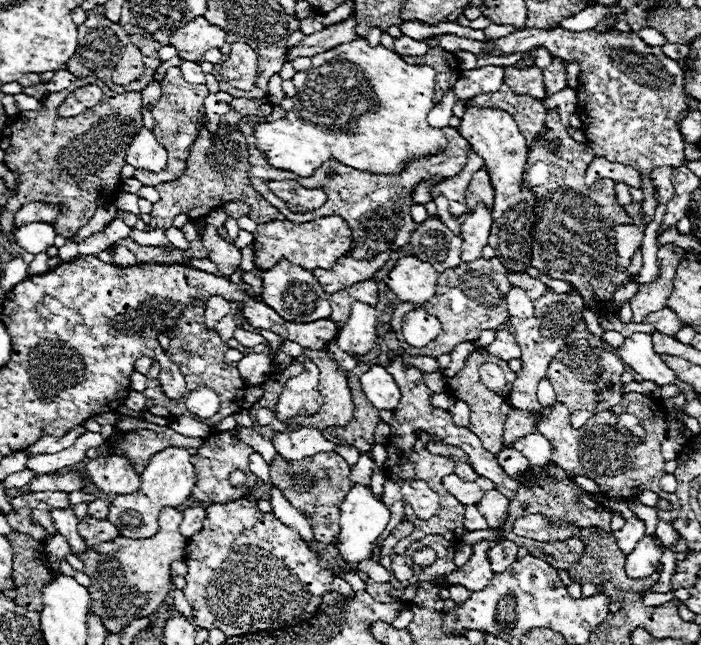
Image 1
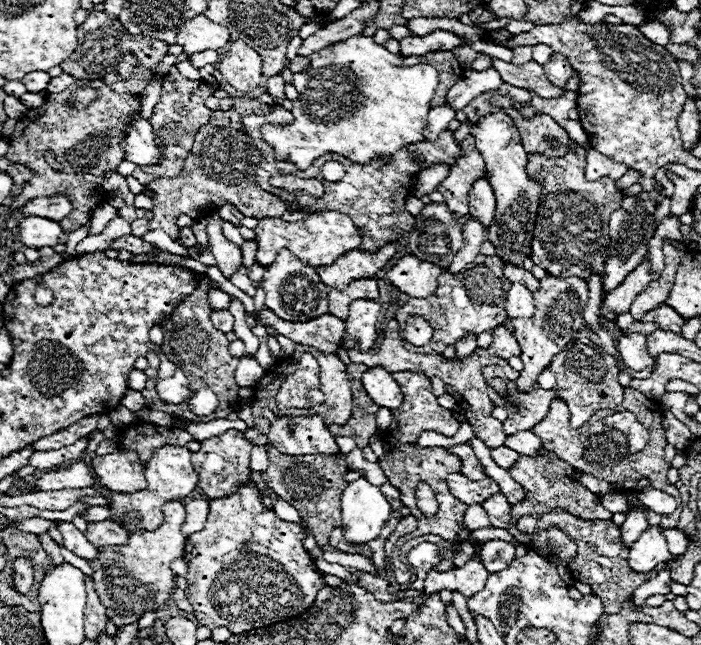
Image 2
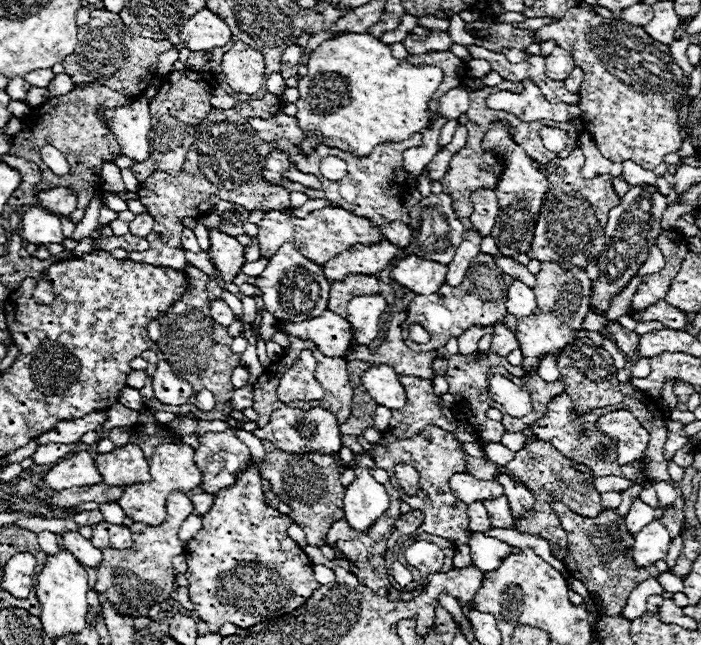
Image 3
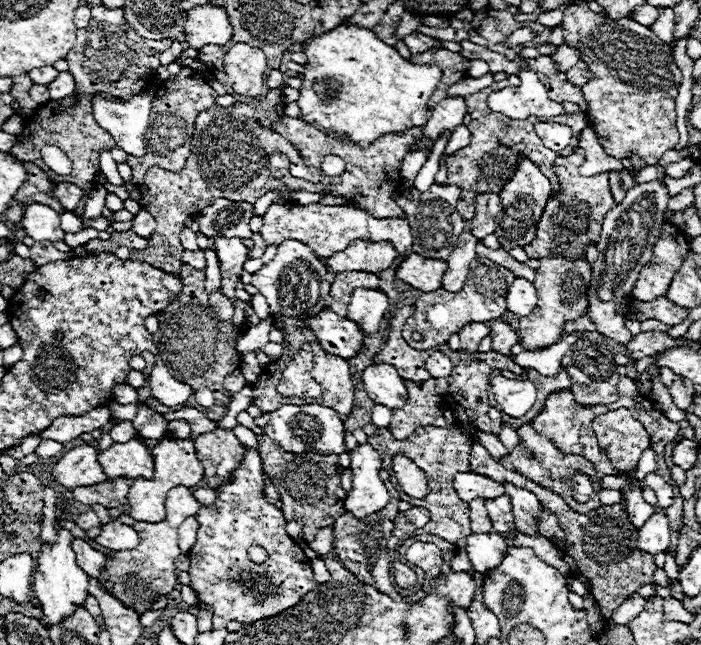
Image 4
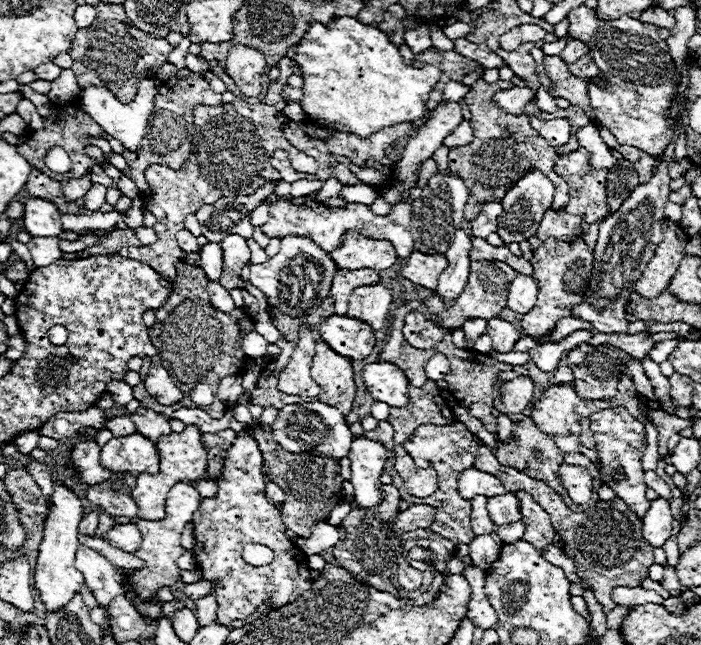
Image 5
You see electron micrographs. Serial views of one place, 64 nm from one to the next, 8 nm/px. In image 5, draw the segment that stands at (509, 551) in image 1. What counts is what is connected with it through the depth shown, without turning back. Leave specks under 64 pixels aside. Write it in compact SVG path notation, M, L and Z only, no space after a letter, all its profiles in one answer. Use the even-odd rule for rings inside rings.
M496 532L484 534L484 536L474 536L474 540L468 542L470 548L470 560L472 564L478 564L482 570L490 568L492 562L498 560L500 550L502 550L502 540Z

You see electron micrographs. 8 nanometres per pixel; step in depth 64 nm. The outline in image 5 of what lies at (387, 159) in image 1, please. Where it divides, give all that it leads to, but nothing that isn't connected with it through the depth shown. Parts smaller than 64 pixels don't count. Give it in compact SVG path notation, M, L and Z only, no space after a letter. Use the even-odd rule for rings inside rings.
M342 16L328 26L322 26L320 22L312 22L310 30L298 44L296 62L302 66L304 86L302 86L300 106L304 108L306 116L316 120L318 126L326 126L326 128L334 128L334 124L344 124L350 134L356 134L360 138L368 138L386 126L416 122L424 118L428 114L426 108L428 96L440 78L440 70L432 64L426 64L422 68L408 66L402 60L398 48L388 42L384 32L366 26L350 16Z

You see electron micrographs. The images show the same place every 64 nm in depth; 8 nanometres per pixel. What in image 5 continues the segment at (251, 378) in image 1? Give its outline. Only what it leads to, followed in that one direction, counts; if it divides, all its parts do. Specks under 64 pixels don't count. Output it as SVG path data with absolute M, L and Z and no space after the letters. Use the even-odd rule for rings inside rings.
M240 374L238 376L226 376L226 378L222 378L222 382L220 382L220 388L218 388L218 398L220 400L224 400L224 404L226 406L232 406L236 400L238 400L238 396L242 394L242 378L240 378Z

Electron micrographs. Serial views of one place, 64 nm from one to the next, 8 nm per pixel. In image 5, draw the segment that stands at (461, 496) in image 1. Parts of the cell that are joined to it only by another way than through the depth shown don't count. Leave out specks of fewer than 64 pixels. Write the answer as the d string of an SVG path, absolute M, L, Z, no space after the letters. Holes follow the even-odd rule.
M468 468L460 474L458 478L458 494L466 500L472 500L474 496L498 496L498 494L506 494L508 490L502 486L502 482L498 478L494 478L492 474L480 472L476 468Z

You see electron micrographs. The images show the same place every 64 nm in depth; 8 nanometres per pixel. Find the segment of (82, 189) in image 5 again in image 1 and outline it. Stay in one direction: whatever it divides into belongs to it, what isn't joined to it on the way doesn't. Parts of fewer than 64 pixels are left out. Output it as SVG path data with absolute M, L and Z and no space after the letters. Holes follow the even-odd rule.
M26 204L20 208L20 212L16 212L14 216L14 228L12 232L18 230L18 226L22 224L30 224L30 220L46 220L46 222L54 222L54 218L58 216L58 208L52 204Z

